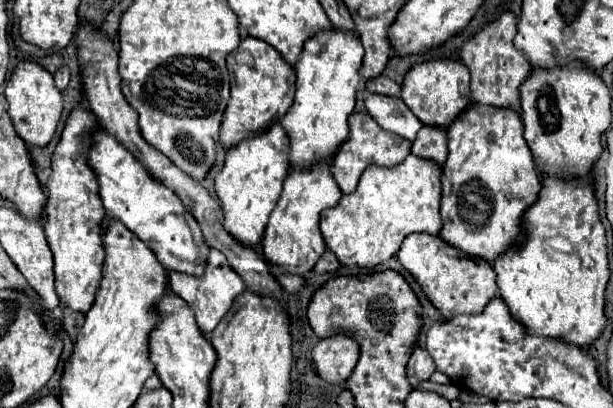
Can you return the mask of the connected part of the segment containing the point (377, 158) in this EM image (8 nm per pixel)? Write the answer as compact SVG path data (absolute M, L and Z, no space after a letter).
M354 112L348 118L348 124L350 124L350 134L348 134L346 142L342 142L340 150L334 154L334 160L332 160L332 174L344 194L350 194L356 190L358 180L360 180L362 172L366 170L366 166L370 166L370 164L396 166L410 154L410 148L412 148L410 140L404 140L402 136L380 128L368 112Z

